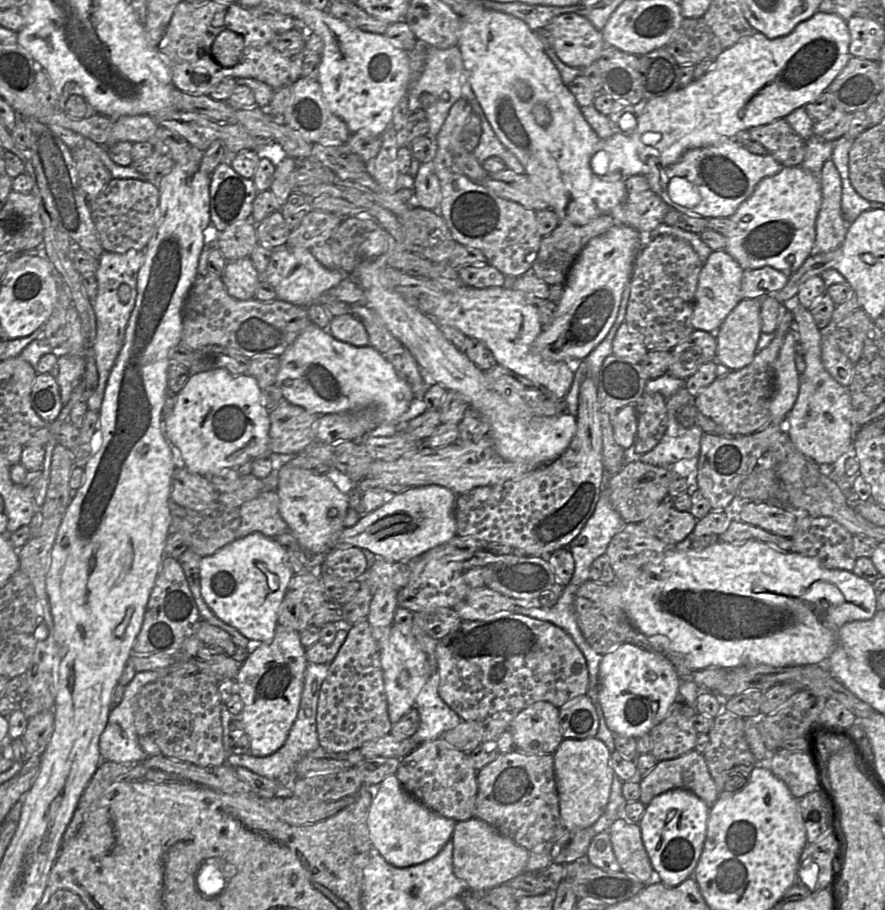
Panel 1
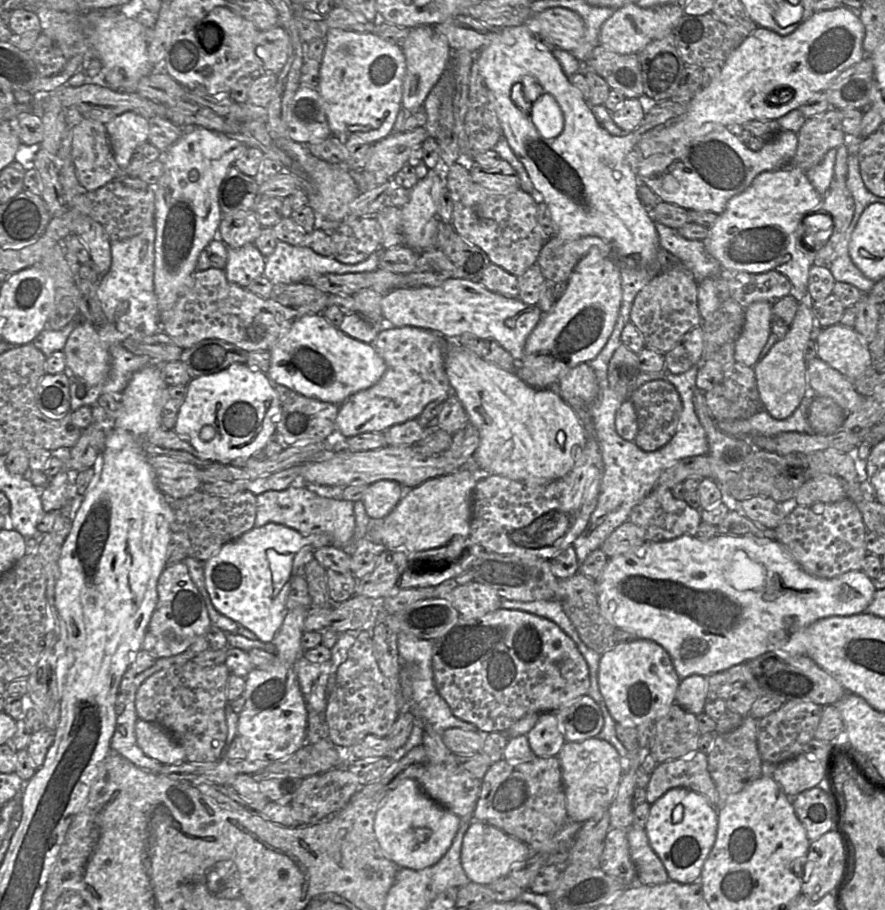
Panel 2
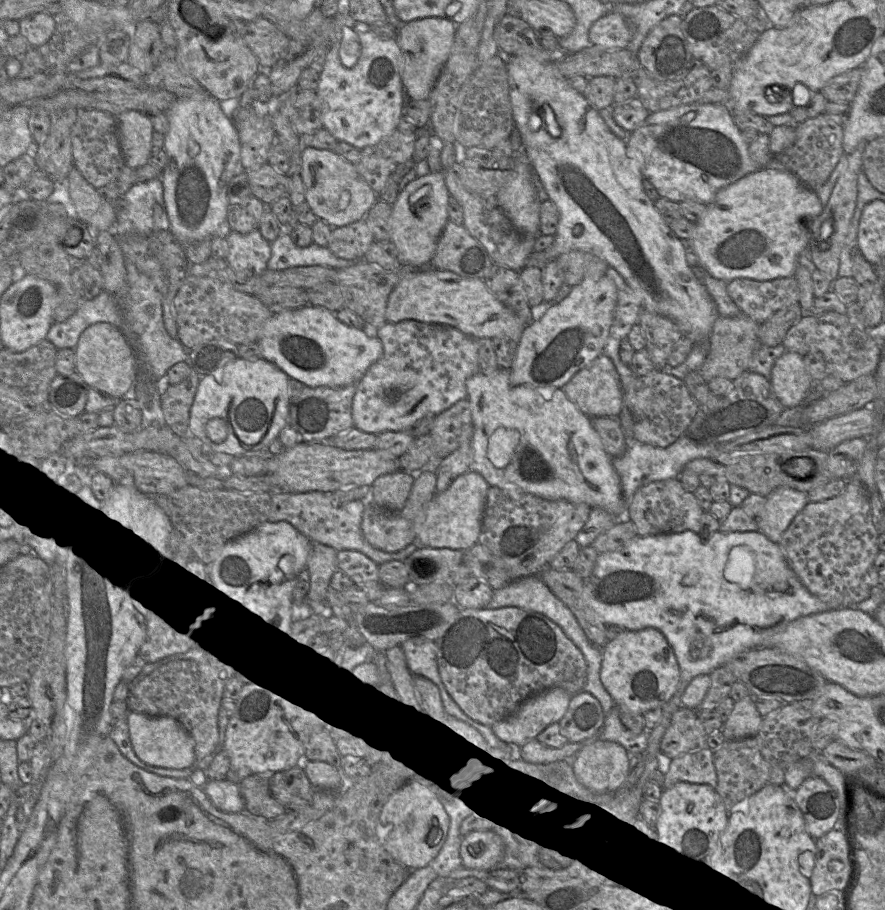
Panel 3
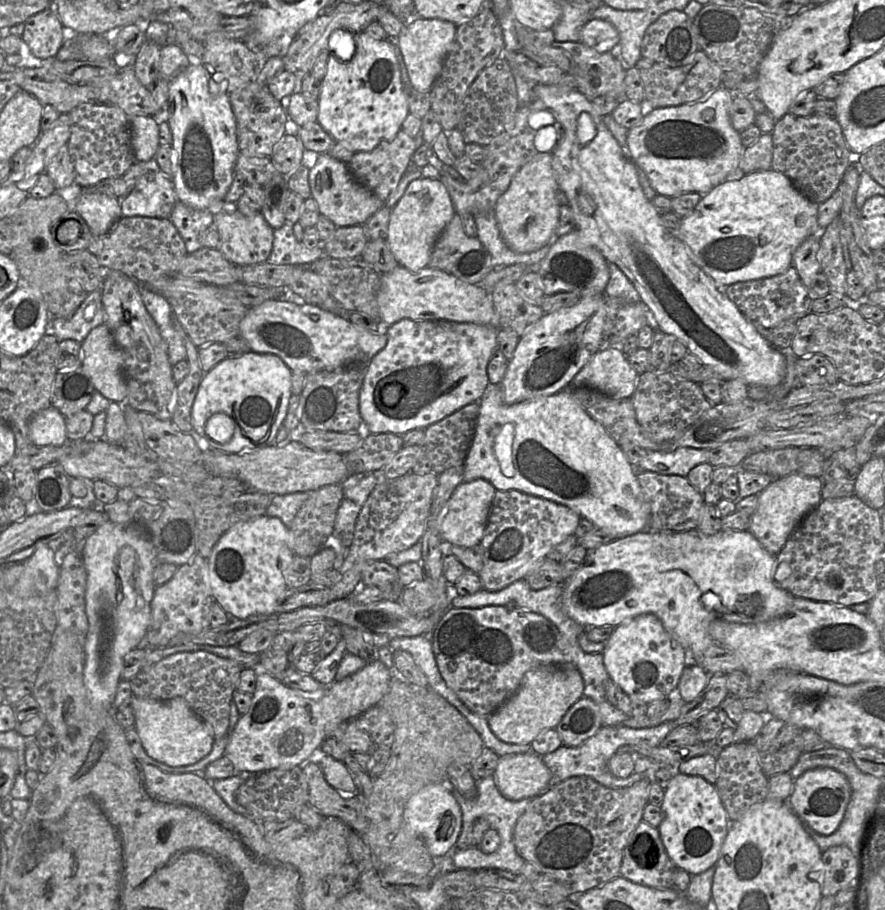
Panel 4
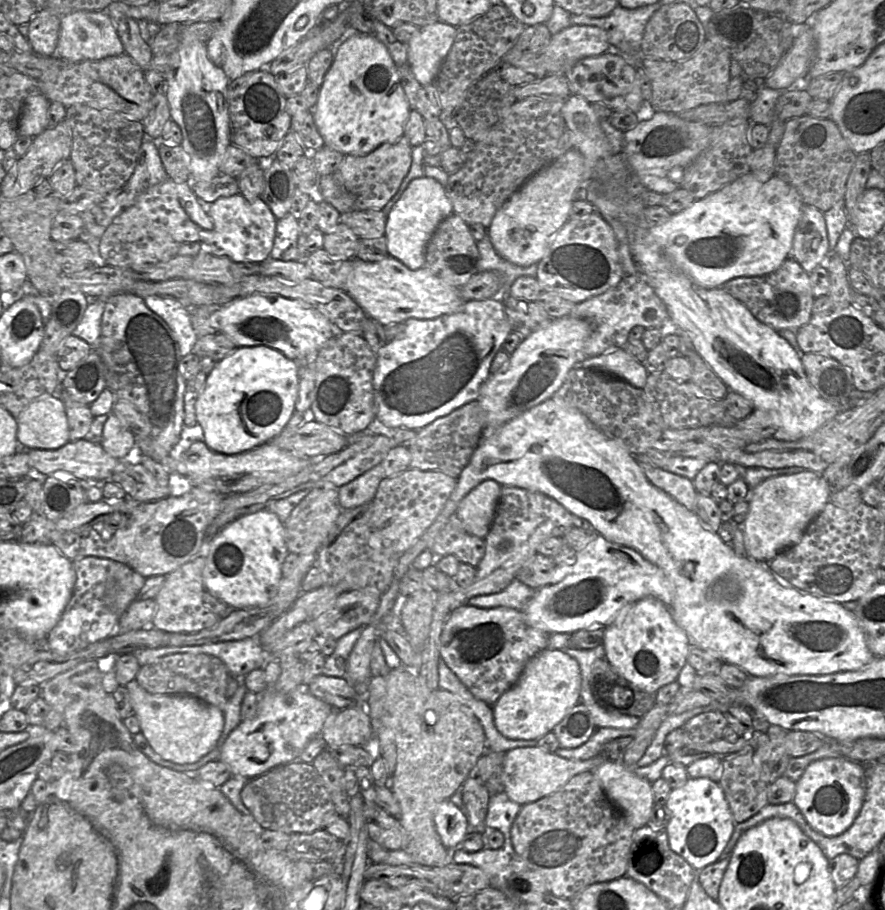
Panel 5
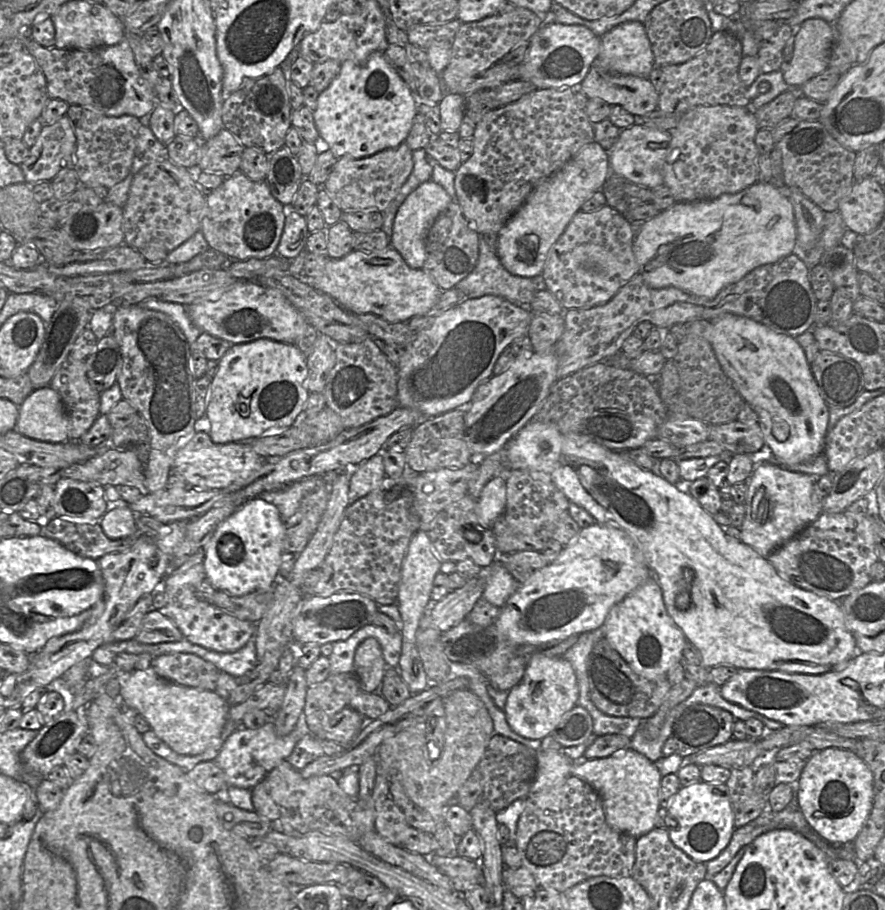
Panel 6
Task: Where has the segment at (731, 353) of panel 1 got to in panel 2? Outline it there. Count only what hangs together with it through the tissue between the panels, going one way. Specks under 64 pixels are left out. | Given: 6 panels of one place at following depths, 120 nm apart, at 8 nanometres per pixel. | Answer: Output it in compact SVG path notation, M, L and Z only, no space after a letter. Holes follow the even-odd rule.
M759 301L745 309L745 321L742 331L735 342L735 361L753 367L771 334L772 304Z

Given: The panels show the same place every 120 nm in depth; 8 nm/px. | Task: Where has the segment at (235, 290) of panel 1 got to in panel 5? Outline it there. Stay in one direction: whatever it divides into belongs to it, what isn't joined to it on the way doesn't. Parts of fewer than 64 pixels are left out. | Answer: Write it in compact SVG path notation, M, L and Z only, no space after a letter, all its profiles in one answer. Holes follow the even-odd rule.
M240 193L221 197L209 204L207 214L213 223L212 238L204 243L209 253L237 263L263 263L270 258L277 219L262 200L246 200Z

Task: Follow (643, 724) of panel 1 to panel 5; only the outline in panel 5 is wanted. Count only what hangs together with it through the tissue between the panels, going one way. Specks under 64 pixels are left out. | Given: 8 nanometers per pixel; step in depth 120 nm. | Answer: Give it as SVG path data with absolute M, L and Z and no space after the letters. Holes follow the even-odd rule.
M646 597L627 606L612 624L605 627L603 646L605 658L619 675L642 691L656 693L662 686L675 681L687 663L690 638L674 621L668 606L655 597Z

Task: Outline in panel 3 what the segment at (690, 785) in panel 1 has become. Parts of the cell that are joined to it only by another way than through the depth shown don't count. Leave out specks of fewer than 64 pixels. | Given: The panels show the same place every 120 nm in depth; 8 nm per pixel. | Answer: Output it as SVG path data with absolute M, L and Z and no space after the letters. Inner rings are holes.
M705 747L671 759L668 771L664 775L663 789L670 788L678 782L705 784L715 789L717 774L713 751Z

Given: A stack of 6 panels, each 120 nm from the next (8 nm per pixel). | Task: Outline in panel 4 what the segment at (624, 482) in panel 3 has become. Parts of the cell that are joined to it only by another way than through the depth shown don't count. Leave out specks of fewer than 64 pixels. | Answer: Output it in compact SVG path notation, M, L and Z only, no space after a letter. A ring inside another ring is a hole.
M680 447L673 451L648 451L635 467L637 473L650 471L661 475L687 477L695 466L708 463L708 449Z

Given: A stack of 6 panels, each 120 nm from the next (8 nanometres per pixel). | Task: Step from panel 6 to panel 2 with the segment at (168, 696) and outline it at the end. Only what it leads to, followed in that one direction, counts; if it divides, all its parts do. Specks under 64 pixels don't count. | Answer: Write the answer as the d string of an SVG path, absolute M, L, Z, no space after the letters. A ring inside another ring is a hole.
M138 719L135 734L137 744L146 756L167 765L185 762L184 749L162 726Z

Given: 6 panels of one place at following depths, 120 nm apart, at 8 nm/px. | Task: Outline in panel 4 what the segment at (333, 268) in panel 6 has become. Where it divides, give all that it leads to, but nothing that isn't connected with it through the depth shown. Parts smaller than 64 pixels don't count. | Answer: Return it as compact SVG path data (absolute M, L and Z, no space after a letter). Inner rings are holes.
M398 265L389 272L381 273L377 295L381 322L377 333L386 333L387 328L403 318L412 320L446 320L459 323L494 325L497 313L490 293L479 284L467 283L454 275L431 268L411 272Z

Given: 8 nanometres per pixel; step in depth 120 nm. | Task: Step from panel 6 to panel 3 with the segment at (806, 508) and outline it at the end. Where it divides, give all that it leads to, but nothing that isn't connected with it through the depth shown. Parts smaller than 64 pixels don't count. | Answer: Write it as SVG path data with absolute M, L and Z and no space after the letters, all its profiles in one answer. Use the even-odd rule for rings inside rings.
M780 487L765 498L760 517L754 520L761 534L779 544L795 516L809 503L808 496L805 492Z

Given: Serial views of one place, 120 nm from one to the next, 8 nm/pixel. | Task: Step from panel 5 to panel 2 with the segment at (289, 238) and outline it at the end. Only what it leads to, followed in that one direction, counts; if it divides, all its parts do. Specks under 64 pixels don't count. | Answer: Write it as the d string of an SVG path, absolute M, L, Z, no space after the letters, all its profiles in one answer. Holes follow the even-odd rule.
M278 241L274 251L266 258L263 276L265 276L272 284L290 284L307 282L324 274L347 274L372 272L379 268L380 255L384 248L379 247L367 259L358 264L344 264L337 261L334 257L321 256L315 253L311 247L307 245L293 246L286 242Z

